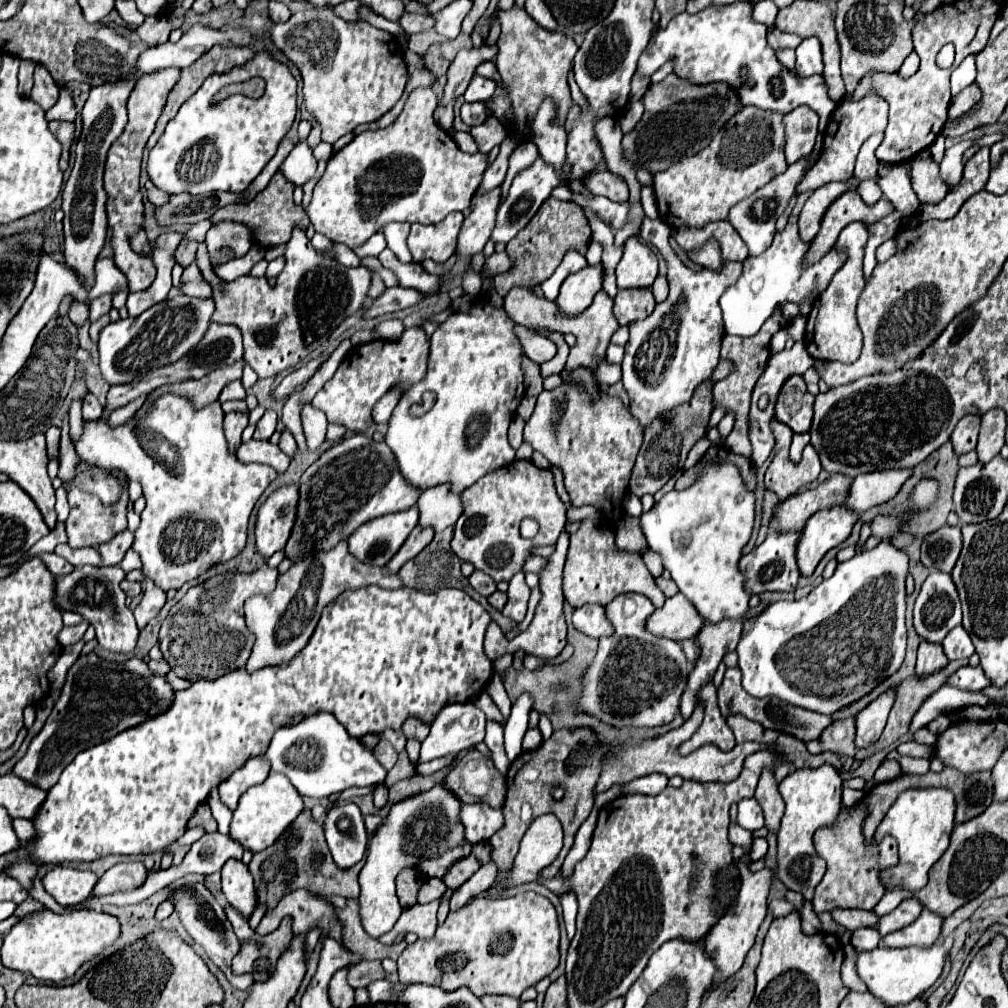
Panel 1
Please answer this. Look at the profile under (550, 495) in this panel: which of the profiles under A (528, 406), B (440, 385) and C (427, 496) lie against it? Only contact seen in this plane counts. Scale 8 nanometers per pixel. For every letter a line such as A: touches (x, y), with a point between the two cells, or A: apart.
A: apart
B: touches (485, 474)
C: touches (461, 510)

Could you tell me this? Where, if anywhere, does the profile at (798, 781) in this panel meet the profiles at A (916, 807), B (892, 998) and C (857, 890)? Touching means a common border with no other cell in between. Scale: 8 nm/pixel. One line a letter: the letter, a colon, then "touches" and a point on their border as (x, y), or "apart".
A: apart
B: apart
C: touches (819, 854)

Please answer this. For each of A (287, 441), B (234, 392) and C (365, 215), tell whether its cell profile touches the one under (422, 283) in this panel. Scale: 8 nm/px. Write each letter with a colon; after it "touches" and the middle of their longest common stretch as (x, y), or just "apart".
A: apart
B: apart
C: apart

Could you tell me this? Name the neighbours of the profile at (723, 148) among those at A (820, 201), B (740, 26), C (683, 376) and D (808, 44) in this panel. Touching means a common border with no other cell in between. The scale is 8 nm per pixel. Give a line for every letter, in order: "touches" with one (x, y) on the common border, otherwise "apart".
A: apart
B: touches (763, 109)
C: touches (665, 222)
D: apart

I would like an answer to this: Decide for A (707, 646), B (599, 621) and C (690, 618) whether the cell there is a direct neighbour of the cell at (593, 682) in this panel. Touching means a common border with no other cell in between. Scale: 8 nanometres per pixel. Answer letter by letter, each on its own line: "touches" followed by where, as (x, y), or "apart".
A: touches (685, 687)
B: touches (608, 622)
C: touches (655, 634)

